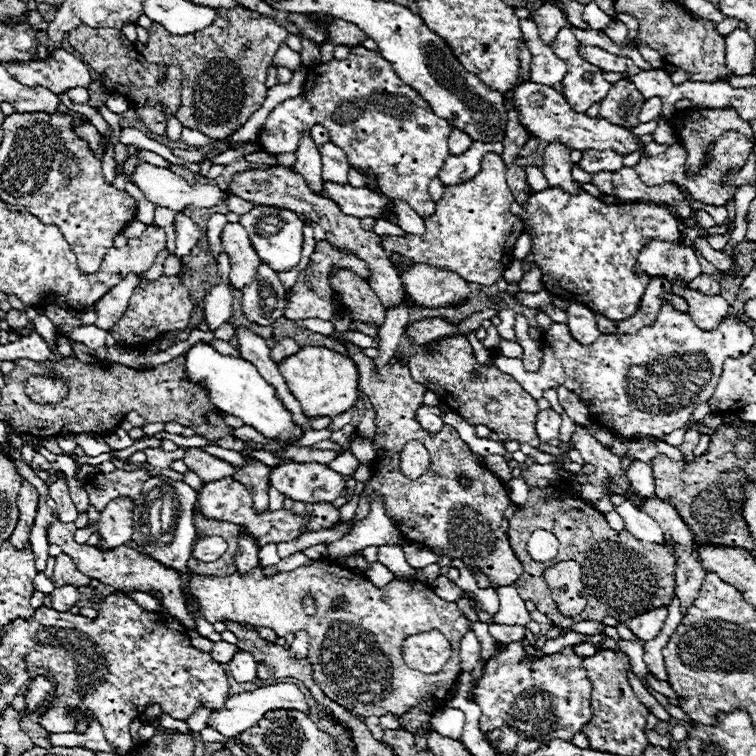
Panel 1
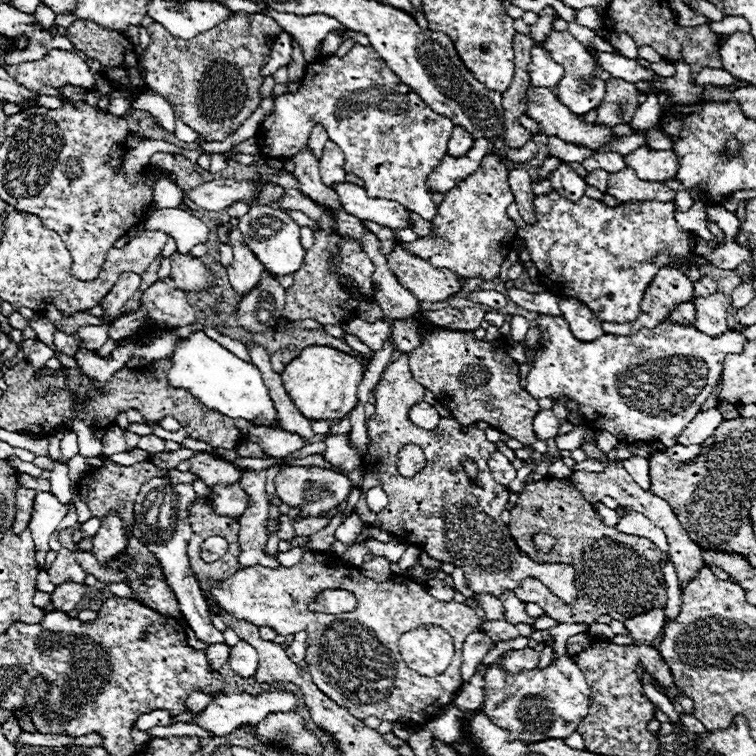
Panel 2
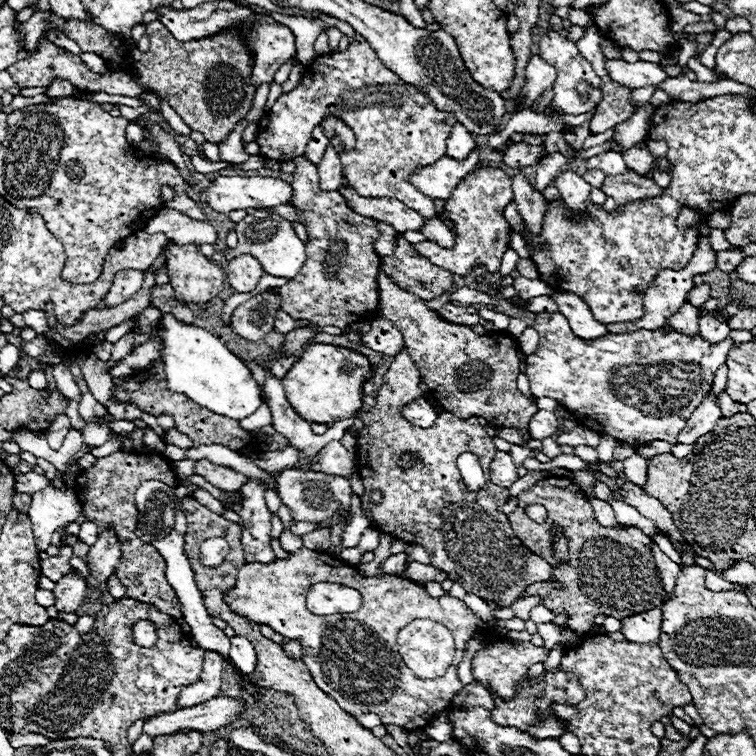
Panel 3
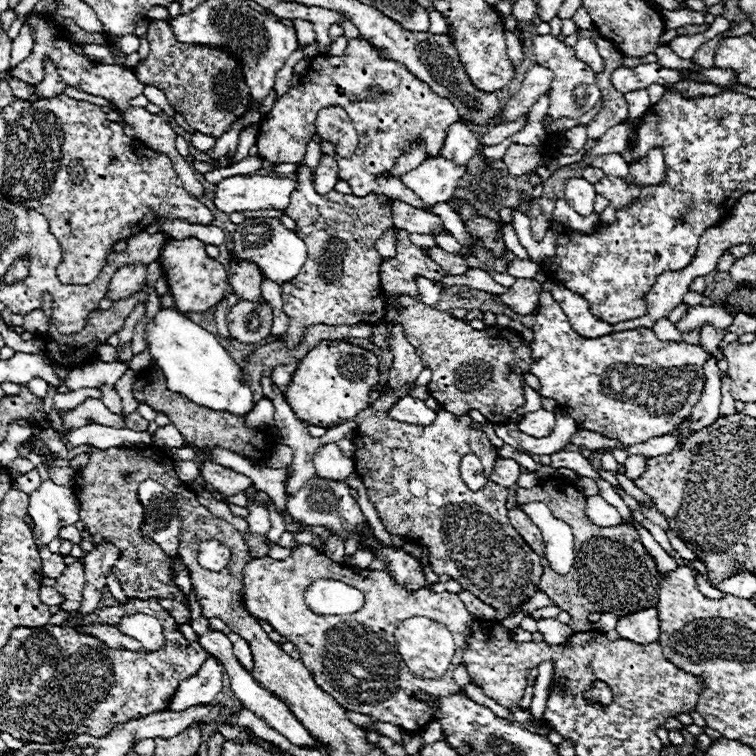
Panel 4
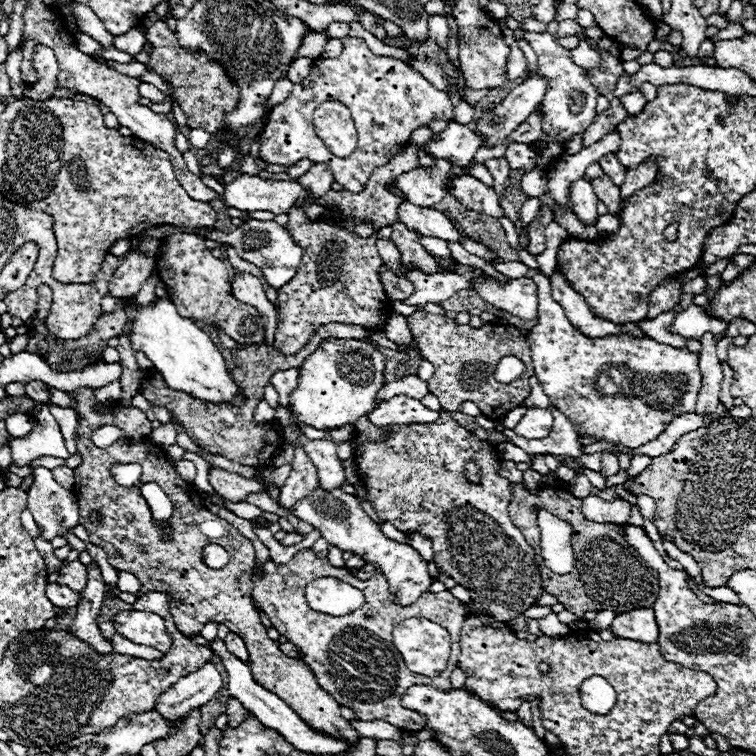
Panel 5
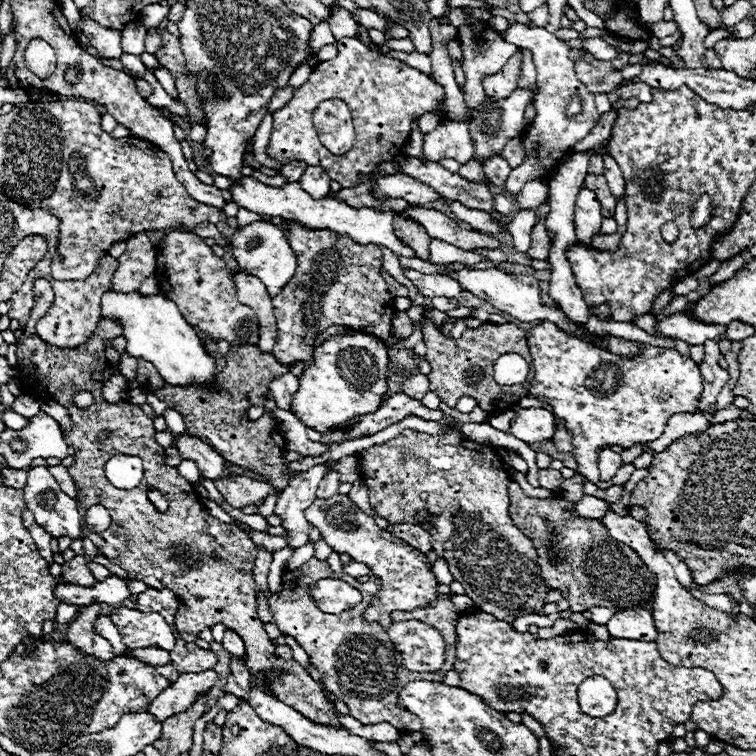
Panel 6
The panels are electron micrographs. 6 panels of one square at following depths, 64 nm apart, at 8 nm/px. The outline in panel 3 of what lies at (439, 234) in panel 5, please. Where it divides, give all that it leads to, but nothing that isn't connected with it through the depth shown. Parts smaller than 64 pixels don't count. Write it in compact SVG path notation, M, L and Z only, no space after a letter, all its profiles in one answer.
M338 188L342 194L346 194L346 198L350 198L350 206L354 206L354 210L358 210L360 214L368 214L372 218L378 218L378 222L390 224L394 226L394 230L398 232L420 232L426 224L426 218L420 216L416 210L408 208L406 204L394 200L394 198L362 198L356 194L356 190L348 188Z

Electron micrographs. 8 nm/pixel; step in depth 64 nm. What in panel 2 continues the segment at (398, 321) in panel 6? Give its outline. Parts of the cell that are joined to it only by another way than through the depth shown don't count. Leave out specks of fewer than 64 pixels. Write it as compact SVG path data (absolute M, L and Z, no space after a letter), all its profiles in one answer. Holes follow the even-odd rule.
M406 354L392 362L392 370L382 372L380 382L374 388L376 412L366 422L370 444L362 456L362 498L356 504L360 518L368 524L378 524L406 542L422 546L434 560L440 560L442 564L462 568L466 586L474 594L494 594L500 598L506 590L516 590L522 580L538 578L550 586L554 594L574 602L576 588L572 566L532 560L516 546L508 526L500 518L508 504L508 488L494 482L488 470L488 458L496 450L496 444L488 442L486 434L476 424L472 424L472 430L464 434L462 424L453 417L441 418L435 430L422 430L408 418L410 406L420 402L422 396L424 386L414 380ZM406 444L420 446L426 456L424 468L412 478L400 476L396 468L398 454ZM462 456L468 456L478 464L478 486L474 486L464 474L460 466ZM374 486L380 486L388 494L388 504L378 514L368 508L364 498L364 494Z

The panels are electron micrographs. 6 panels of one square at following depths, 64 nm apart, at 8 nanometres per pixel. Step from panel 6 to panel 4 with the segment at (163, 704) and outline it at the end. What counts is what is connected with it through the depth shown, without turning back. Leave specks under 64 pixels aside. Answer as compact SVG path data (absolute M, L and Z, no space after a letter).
M210 656L204 662L204 666L194 676L188 678L188 690L186 690L184 682L180 682L178 688L180 688L180 692L176 692L168 704L168 710L172 710L172 712L212 702L214 696L222 690L222 668L220 668L218 660L214 656Z

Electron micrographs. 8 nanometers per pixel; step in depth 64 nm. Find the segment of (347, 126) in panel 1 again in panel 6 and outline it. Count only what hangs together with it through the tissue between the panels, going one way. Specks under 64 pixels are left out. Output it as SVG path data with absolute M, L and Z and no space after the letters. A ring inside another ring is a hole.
M342 38L336 42L338 56L328 62L320 62L302 88L294 90L294 98L282 110L274 112L274 126L270 136L268 154L282 164L292 160L306 162L308 166L320 166L342 188L360 184L360 172L374 172L378 164L392 160L402 152L410 136L412 118L420 118L426 110L434 110L444 98L444 90L430 76L404 64L402 60L380 56L366 44L354 38ZM340 98L348 104L356 140L352 150L342 156L332 154L320 140L312 124L312 112L324 100Z

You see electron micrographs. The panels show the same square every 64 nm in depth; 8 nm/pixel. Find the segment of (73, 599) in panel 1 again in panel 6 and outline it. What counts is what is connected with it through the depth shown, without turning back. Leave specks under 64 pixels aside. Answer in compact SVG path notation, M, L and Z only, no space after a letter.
M74 556L72 560L62 564L62 578L66 578L66 582L78 584L78 586L92 586L96 582L84 556Z

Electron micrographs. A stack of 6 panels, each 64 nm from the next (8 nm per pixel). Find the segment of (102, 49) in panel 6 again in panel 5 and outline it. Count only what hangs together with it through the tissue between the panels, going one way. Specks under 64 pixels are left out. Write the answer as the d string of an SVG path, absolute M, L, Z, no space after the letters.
M72 4L72 14L76 16L78 28L84 34L88 34L90 38L94 38L102 48L116 48L114 46L114 38L116 36L114 34L108 34L108 30L104 30L102 22L98 22L96 14L90 8L86 8L82 4Z

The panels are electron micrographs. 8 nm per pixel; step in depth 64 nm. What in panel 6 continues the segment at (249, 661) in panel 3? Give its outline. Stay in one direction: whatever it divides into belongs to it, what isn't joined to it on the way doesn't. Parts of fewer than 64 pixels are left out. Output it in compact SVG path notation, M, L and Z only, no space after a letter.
M226 628L226 634L224 634L224 640L222 640L222 646L226 652L234 654L234 656L244 656L246 654L246 648L244 648L244 640L230 628Z

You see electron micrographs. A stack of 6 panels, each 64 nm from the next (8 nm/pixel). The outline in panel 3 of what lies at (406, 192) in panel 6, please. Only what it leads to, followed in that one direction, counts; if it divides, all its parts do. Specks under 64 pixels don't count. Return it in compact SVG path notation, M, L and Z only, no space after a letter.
M474 150L474 154L470 154L470 158L466 158L466 162L454 162L452 158L442 156L432 166L418 168L410 176L410 184L432 200L436 200L436 198L448 200L450 194L454 192L454 188L462 182L462 178L468 176L478 166L479 155L480 151Z

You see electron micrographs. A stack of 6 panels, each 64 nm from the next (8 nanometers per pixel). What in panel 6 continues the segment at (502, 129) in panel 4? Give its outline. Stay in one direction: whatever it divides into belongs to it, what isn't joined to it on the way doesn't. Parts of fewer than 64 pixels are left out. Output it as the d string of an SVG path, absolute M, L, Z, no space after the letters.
M442 120L438 128L424 136L422 154L430 162L440 162L452 158L460 164L466 164L474 158L474 142L468 134L466 122Z

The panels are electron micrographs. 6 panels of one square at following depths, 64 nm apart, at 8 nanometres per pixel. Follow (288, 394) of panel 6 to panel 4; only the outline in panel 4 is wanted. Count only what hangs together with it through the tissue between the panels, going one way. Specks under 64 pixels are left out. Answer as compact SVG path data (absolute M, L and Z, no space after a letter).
M288 364L288 366L276 366L272 370L270 380L282 390L282 396L286 396L286 388L292 384L292 376L296 372L296 364Z

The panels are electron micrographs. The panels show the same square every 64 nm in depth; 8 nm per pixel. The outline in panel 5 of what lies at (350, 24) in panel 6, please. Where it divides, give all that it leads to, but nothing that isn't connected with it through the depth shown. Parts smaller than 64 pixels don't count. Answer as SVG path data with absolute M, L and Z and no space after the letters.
M332 22L328 26L330 38L346 38L348 36L348 30L350 30L350 24L348 22Z

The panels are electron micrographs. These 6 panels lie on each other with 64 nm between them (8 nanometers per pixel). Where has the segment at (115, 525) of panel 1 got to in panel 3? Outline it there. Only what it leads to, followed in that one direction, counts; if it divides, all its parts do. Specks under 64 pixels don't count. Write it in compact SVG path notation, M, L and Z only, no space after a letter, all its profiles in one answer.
M104 530L102 534L98 534L96 544L86 554L90 574L86 584L88 586L104 584L110 578L114 566L118 564L118 558L120 558L120 542L112 530Z

